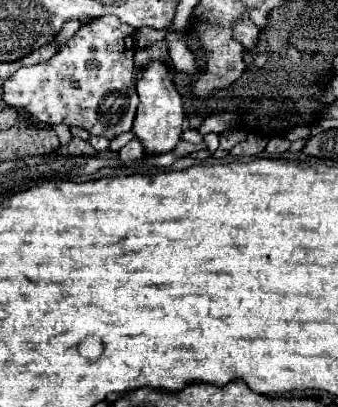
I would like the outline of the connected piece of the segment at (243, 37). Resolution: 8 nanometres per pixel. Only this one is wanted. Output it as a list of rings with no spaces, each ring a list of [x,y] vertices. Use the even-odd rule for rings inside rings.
[[[243,18],[239,24],[235,24],[233,32],[235,32],[235,38],[243,46],[255,46],[255,42],[259,40],[259,34],[261,34],[261,30],[249,18]]]

